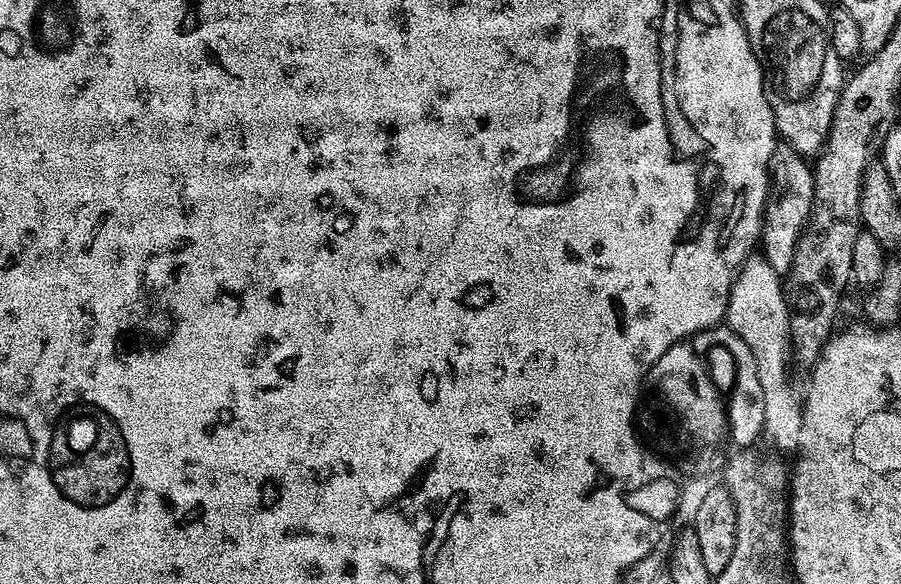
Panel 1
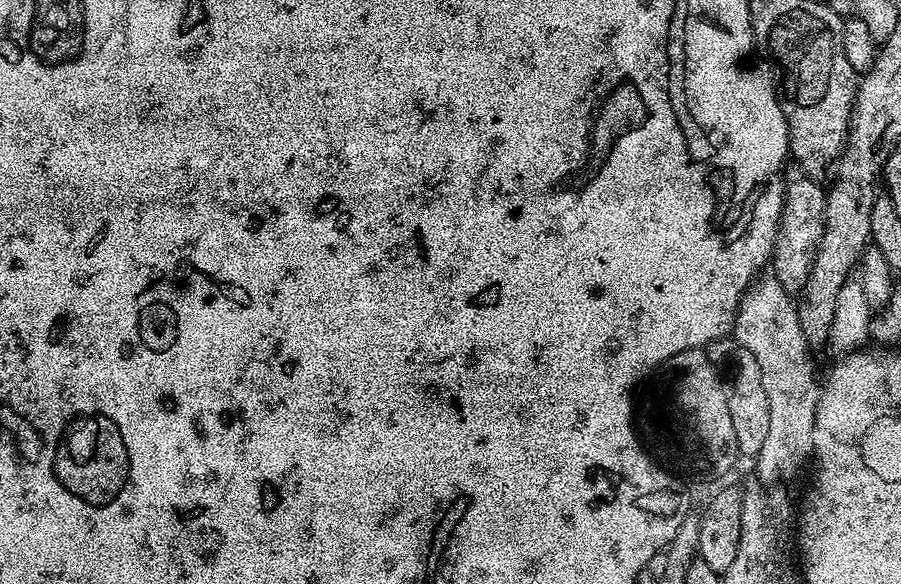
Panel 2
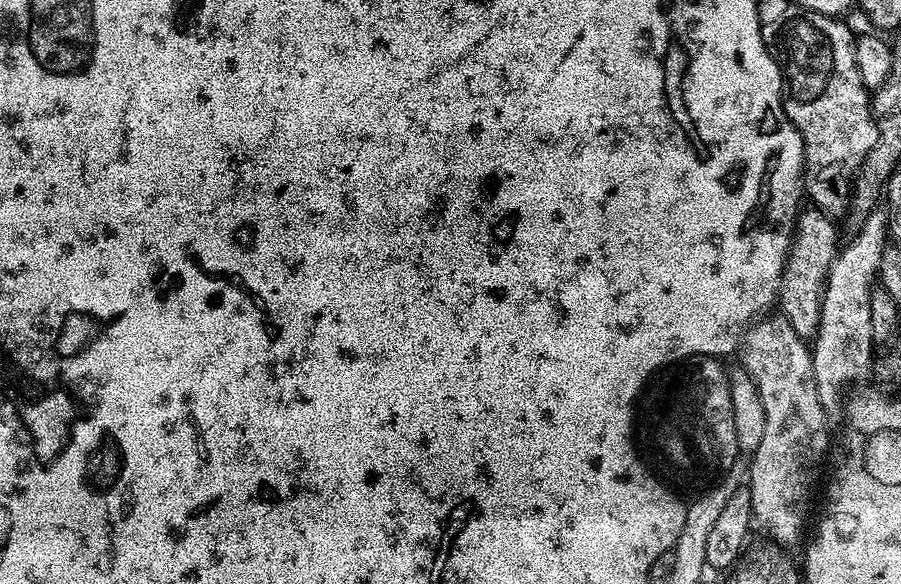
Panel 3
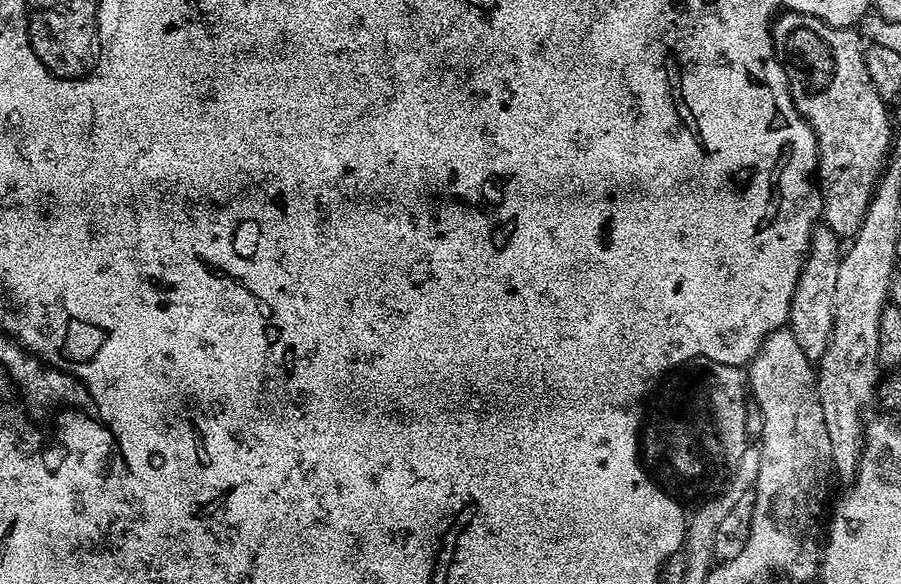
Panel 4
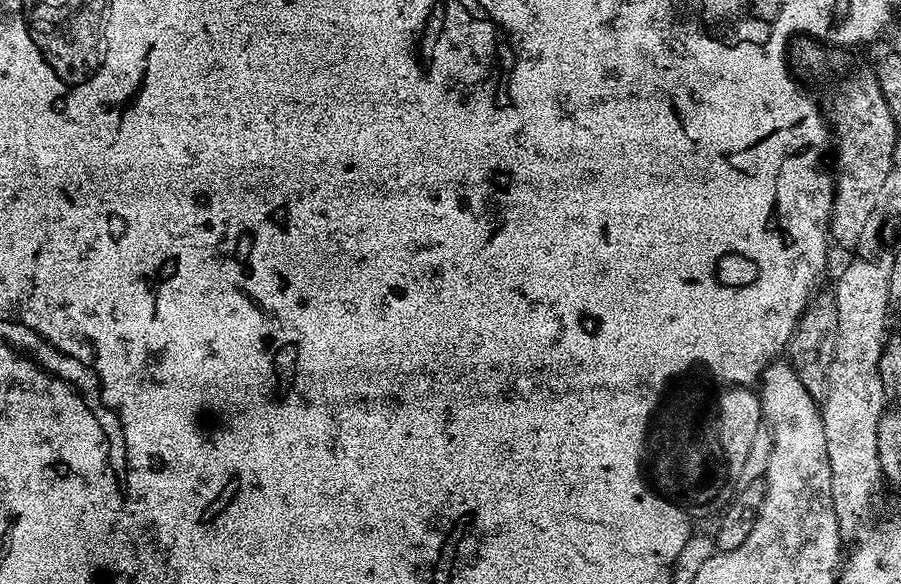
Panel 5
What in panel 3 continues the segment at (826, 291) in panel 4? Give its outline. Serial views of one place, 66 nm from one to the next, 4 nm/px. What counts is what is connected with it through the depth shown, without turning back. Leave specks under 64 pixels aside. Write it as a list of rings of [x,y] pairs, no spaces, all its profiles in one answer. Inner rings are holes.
[[[815,206],[805,207],[796,217],[796,230],[792,233],[792,248],[788,252],[788,260],[784,263],[780,279],[778,308],[788,319],[790,326],[794,326],[797,334],[805,338],[815,337],[819,330],[825,281],[838,255],[836,224],[837,221],[833,217],[827,216]]]

